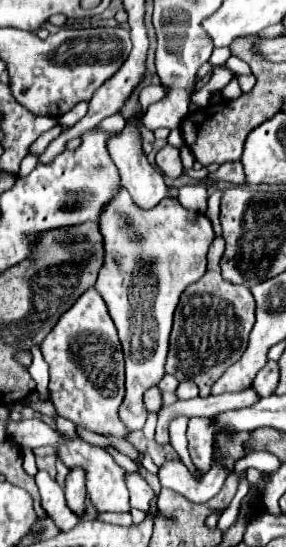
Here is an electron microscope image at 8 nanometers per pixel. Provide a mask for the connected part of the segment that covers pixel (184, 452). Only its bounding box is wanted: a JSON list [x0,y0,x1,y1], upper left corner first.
[170,416,202,480]

